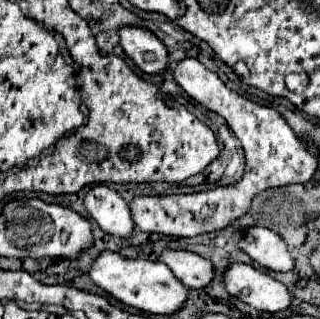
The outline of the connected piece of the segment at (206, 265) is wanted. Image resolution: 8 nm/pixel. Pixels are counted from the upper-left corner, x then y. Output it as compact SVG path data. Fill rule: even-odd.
M165 250L159 256L159 260L163 260L163 264L167 264L173 270L173 274L189 288L209 286L211 280L215 278L213 262L195 252Z

